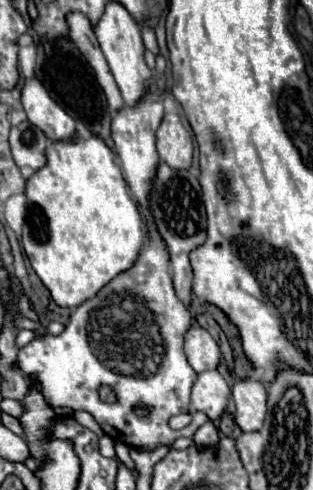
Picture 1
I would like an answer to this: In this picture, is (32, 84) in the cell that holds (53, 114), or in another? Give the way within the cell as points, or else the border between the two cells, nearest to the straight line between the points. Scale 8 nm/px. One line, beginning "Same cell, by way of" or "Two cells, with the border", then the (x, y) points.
Same cell, by way of (43, 100)

